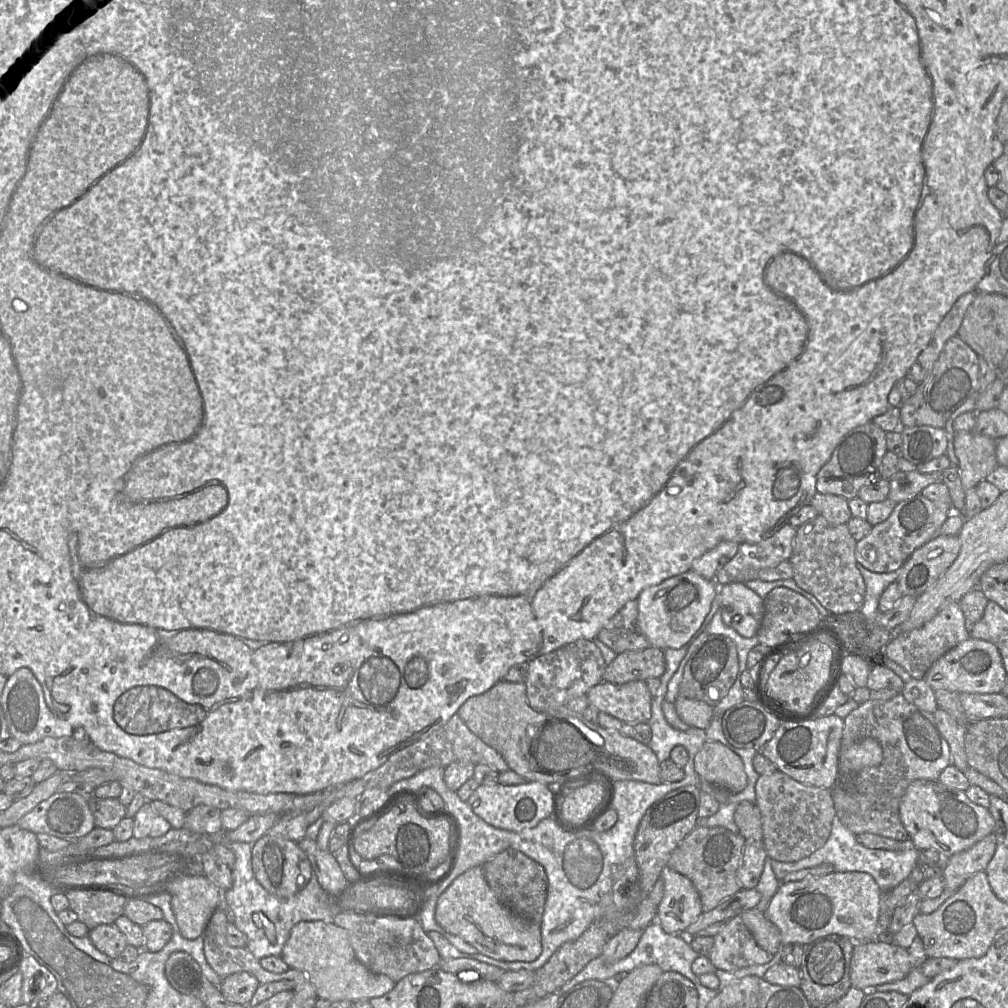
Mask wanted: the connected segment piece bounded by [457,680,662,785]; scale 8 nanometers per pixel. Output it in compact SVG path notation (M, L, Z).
M500 680L488 691L468 698L457 714L471 732L502 755L509 769L526 781L548 785L598 773L615 783L617 780L637 780L650 784L662 782L658 758L647 745L616 730L583 722L581 714L573 713L567 704L554 712L532 709L523 682Z

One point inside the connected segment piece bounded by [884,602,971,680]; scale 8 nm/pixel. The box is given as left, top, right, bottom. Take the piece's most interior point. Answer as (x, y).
(916, 651)

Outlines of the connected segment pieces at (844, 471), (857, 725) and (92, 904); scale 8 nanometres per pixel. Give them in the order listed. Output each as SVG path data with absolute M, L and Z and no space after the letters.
M873 422L855 427L841 439L829 461L819 470L817 492L838 495L847 500L858 497L862 486L881 477L881 461L886 452L886 432L883 429Z
M898 693L896 696L889 700L868 700L858 706L858 708L854 709L851 713L849 713L844 718L844 729L843 734L841 738L841 748L848 748L851 745L862 741L865 738L874 738L876 739L883 750L883 759L882 762L877 766L867 767L859 772L841 772L839 773L839 758L838 758L838 776L836 779L836 785L842 787L845 791L848 793L852 793L852 795L855 797L855 799L859 803L859 810L858 813L837 813L836 816L839 817L841 823L851 832L853 832L855 835L861 834L861 833L872 833L876 835L880 835L887 838L892 838L898 841L905 841L909 839L909 834L906 831L899 815L899 805L900 800L902 796L904 795L907 787L915 780L929 780L929 781L938 781L942 771L948 767L949 765L952 765L952 757L950 753L950 748L943 737L943 735L940 733L937 723L935 722L934 715L932 713L929 713L927 711L924 711L917 706L909 703L904 696L901 693Z
M67 889L63 892L68 899L69 909L74 911L78 920L84 923L90 930L101 924L112 924L118 917L124 914L127 900L124 897L108 891L82 891Z

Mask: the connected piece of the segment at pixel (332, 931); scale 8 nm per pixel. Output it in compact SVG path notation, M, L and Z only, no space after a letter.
M315 920L297 923L291 929L281 956L290 968L298 969L308 976L318 998L352 1002L383 996L395 986L390 977L371 972L356 959L348 932L334 922Z

